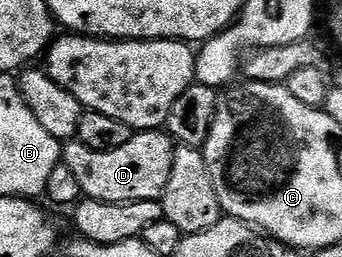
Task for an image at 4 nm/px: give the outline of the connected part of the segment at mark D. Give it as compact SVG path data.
M153 130L151 132L136 132L126 142L126 146L121 146L118 150L109 152L95 152L86 146L82 146L80 141L69 140L62 148L62 162L70 166L70 171L74 178L78 178L78 186L81 193L87 199L101 200L111 204L125 204L126 202L142 202L143 200L159 200L166 190L166 182L170 182L170 166L174 164L174 154L177 145L171 136L164 130Z

